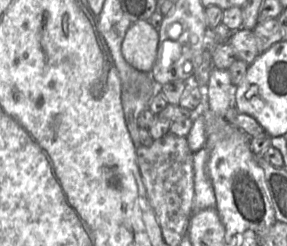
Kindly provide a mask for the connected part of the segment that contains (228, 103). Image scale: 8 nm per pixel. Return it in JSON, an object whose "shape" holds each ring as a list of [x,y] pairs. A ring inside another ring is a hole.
{"shape":[[[214,68],[208,82],[208,102],[211,110],[225,118],[234,105],[236,86],[232,84],[228,69]]]}

